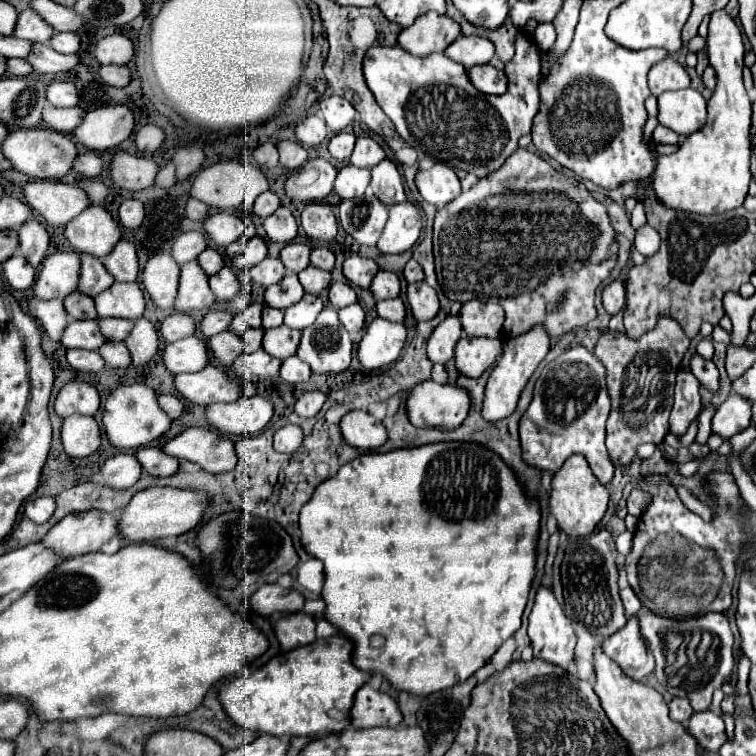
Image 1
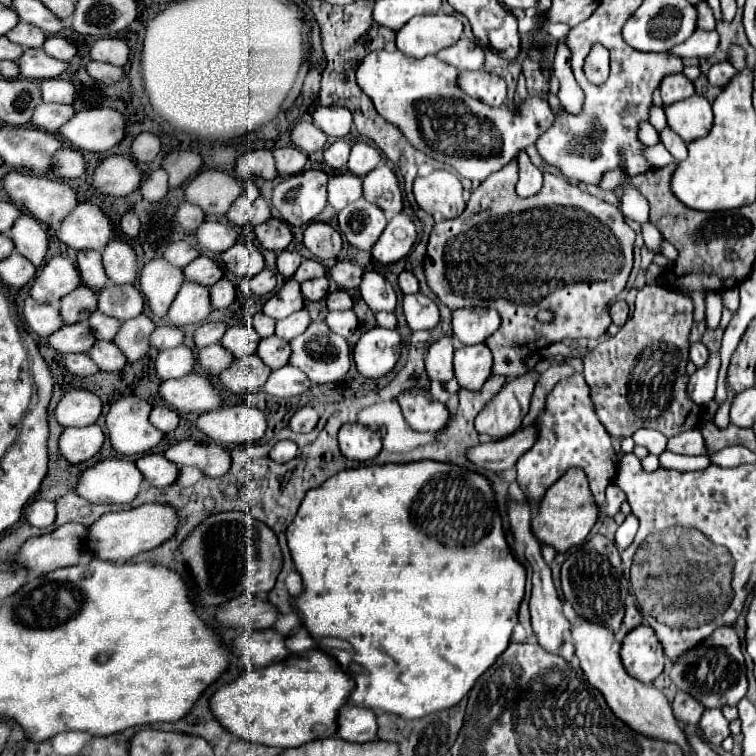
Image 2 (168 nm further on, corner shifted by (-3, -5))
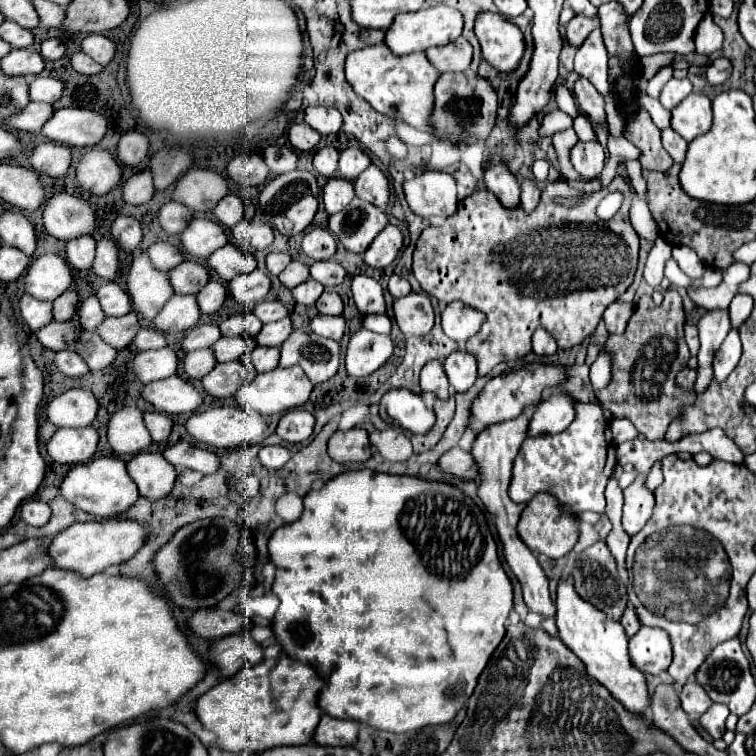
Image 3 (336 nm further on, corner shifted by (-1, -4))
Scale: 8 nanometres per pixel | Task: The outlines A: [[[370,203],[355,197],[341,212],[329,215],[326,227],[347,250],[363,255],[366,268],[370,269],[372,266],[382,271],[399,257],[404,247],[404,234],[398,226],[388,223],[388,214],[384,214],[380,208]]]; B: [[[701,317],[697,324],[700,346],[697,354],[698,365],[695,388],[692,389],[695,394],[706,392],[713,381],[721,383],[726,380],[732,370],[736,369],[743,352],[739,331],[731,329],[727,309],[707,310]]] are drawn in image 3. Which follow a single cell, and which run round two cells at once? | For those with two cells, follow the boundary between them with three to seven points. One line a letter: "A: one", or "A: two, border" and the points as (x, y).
A: two, border (388, 224), (371, 242), (363, 254)
B: two, border (730, 328), (717, 349), (712, 362), (715, 380)

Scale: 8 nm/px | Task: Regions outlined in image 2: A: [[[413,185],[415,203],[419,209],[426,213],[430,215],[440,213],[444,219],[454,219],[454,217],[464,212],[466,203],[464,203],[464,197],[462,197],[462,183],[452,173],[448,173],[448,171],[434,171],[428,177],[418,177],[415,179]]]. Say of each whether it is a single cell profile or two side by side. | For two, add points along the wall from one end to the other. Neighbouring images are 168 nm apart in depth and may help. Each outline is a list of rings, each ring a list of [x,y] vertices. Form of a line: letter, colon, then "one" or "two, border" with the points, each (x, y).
A: one

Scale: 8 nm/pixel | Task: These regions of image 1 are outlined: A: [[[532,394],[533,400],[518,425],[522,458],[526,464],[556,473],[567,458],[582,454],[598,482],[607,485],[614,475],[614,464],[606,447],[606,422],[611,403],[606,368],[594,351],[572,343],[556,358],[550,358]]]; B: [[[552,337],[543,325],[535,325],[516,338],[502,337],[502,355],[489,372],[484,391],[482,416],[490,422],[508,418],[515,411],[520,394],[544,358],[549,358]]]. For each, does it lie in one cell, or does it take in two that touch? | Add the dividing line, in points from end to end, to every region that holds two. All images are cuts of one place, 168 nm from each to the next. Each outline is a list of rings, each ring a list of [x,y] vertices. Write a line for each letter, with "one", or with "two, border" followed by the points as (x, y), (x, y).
A: one
B: one

